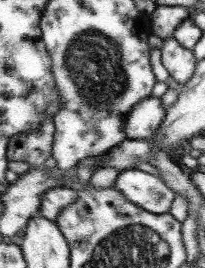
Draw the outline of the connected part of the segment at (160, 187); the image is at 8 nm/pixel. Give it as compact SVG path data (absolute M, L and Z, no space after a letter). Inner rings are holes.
M125 170L119 175L115 187L121 190L130 202L142 206L152 214L169 213L171 206L173 206L173 200L175 200L175 192L162 179L149 174L149 172L143 172L143 170Z

